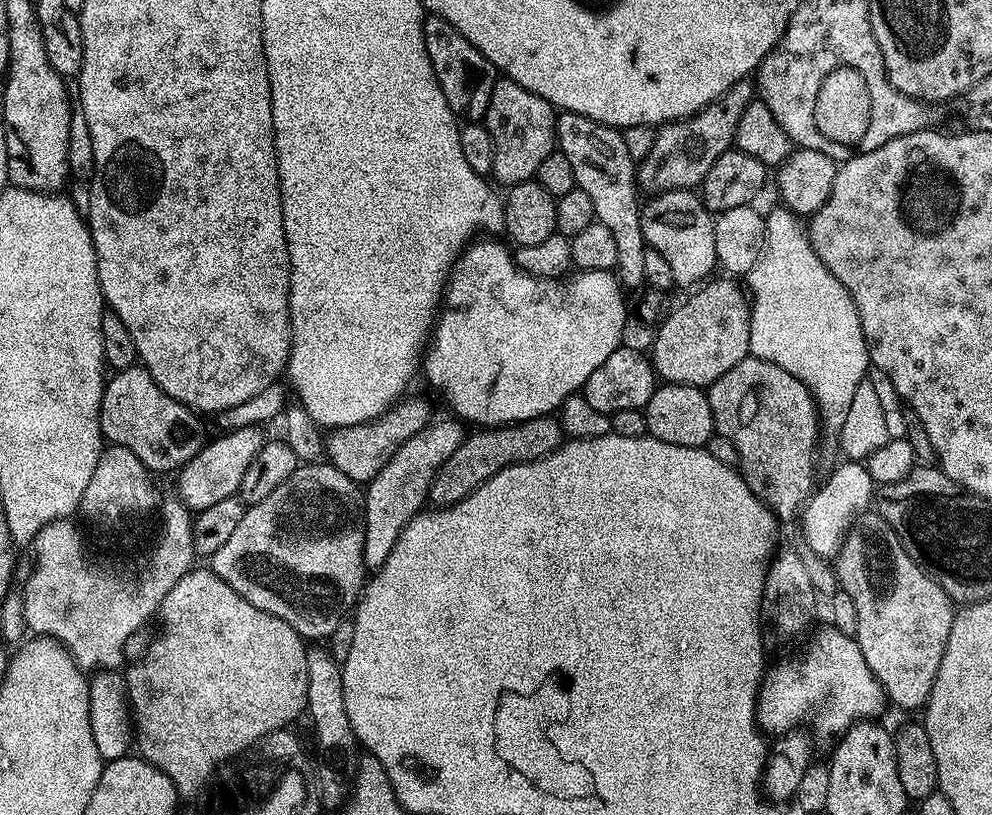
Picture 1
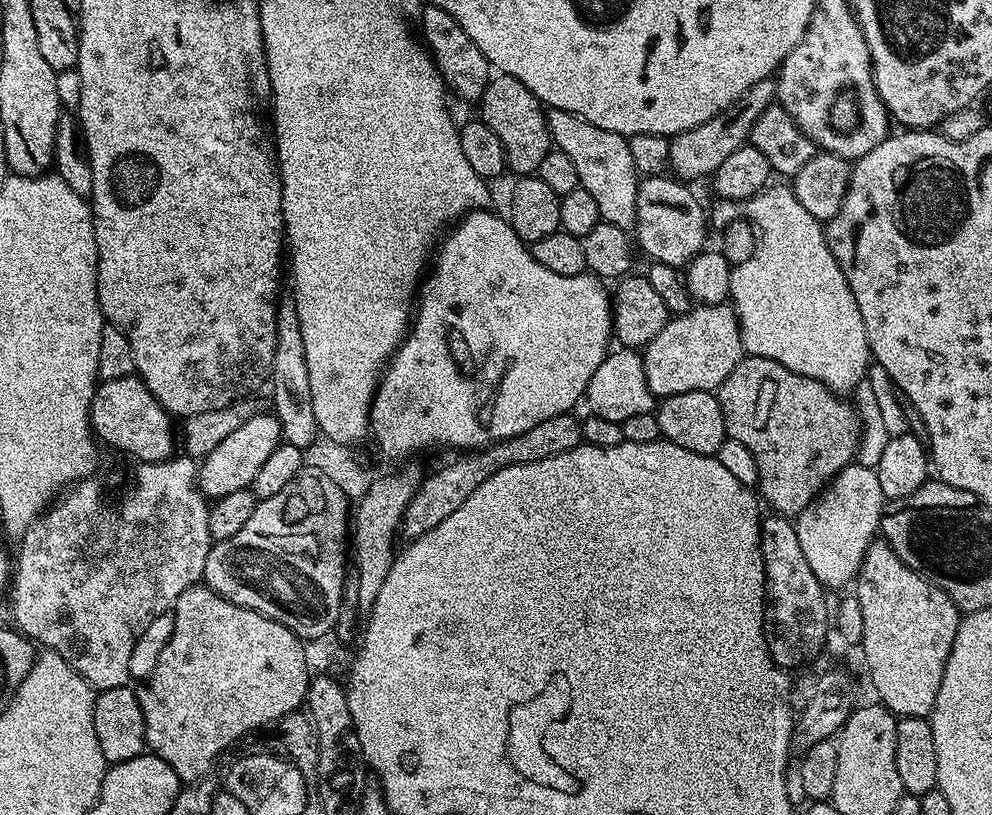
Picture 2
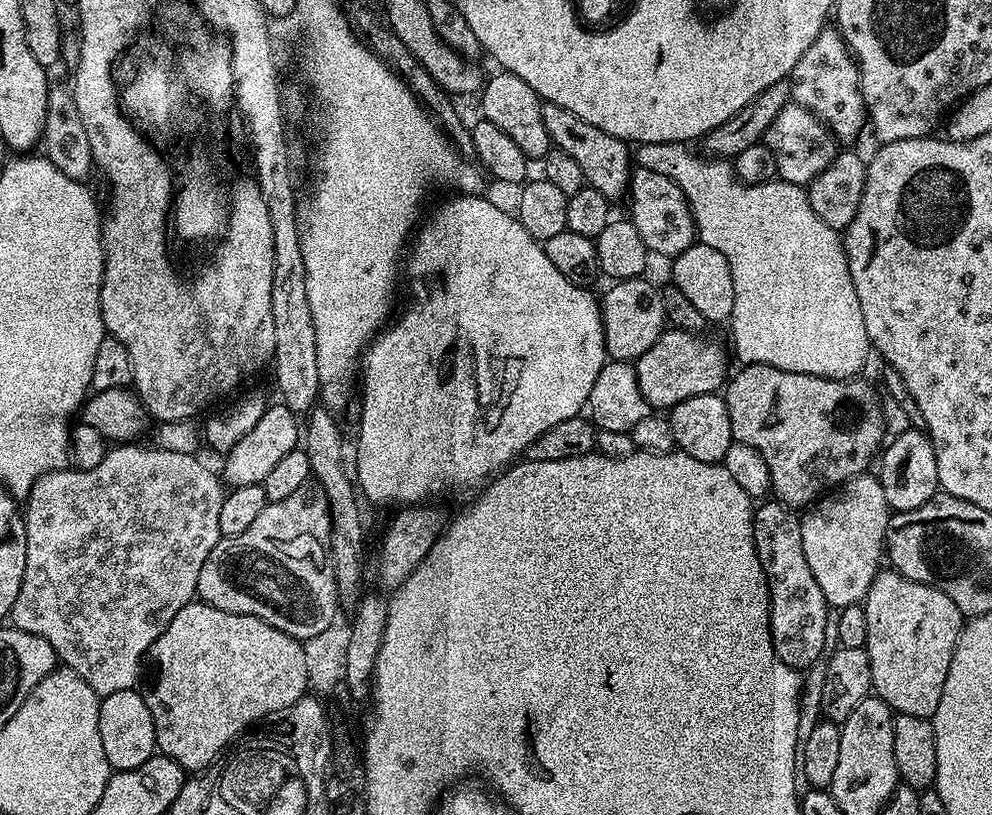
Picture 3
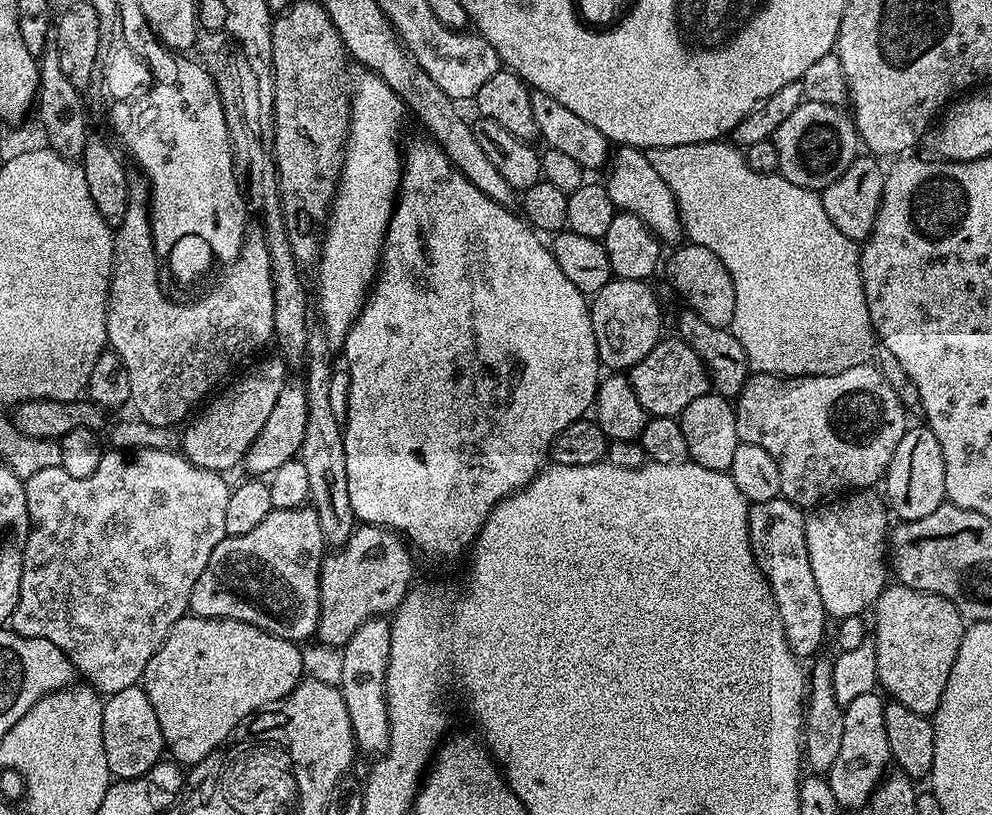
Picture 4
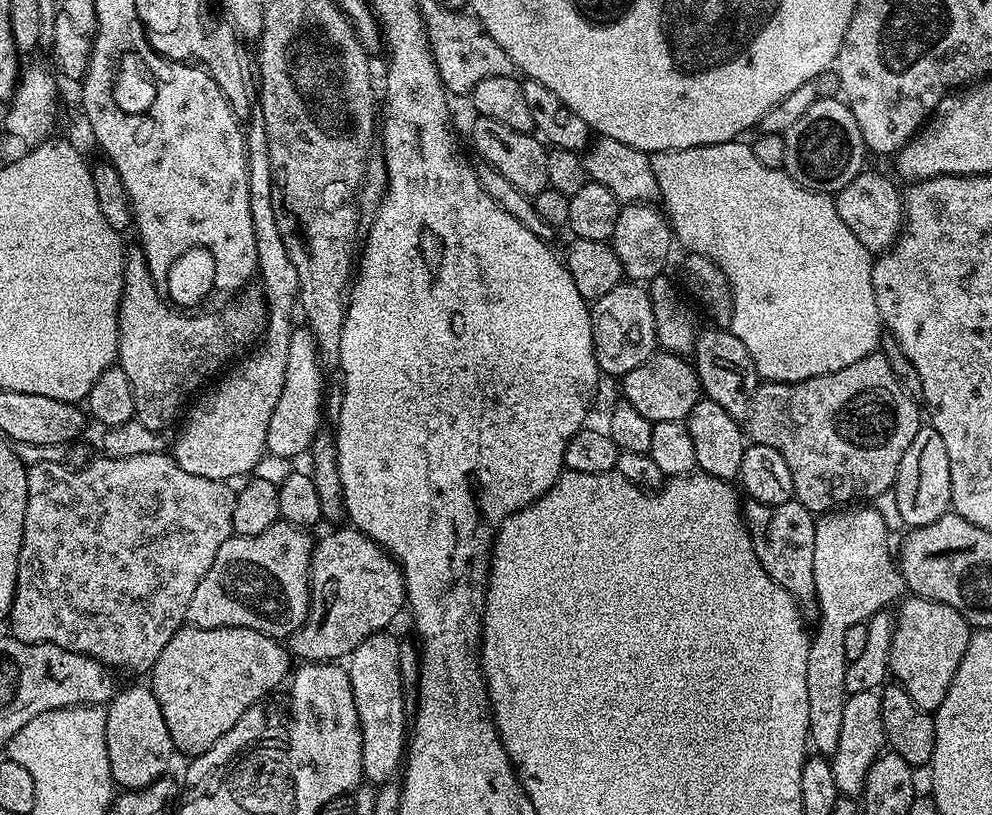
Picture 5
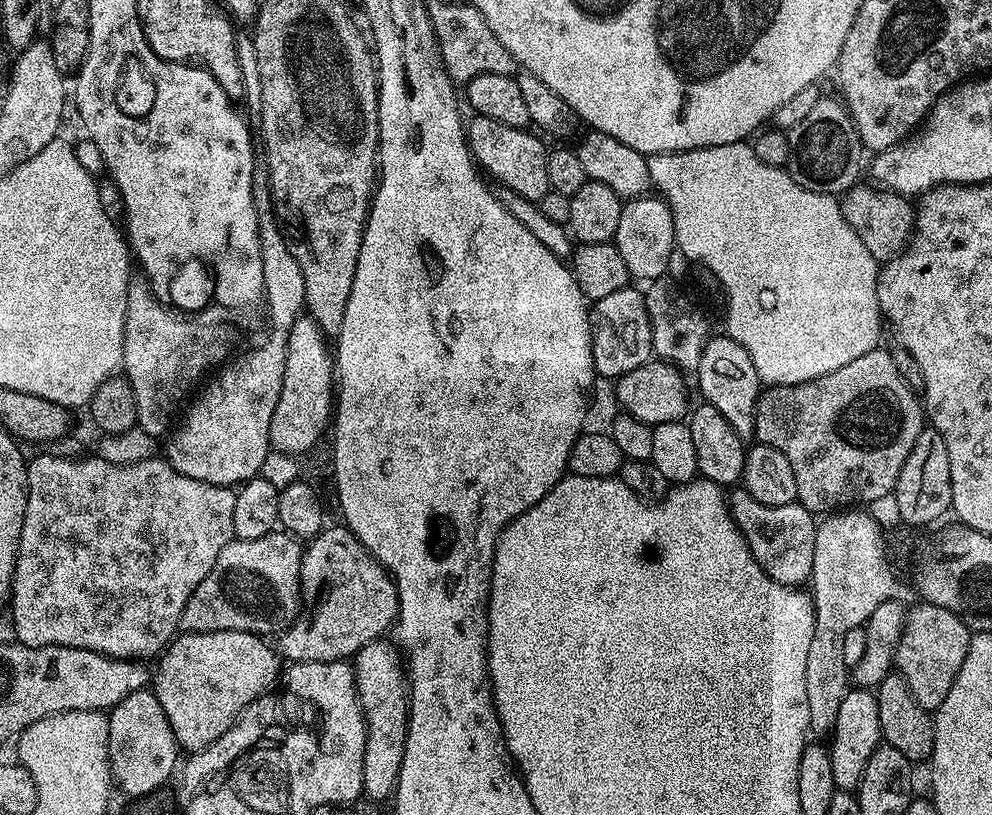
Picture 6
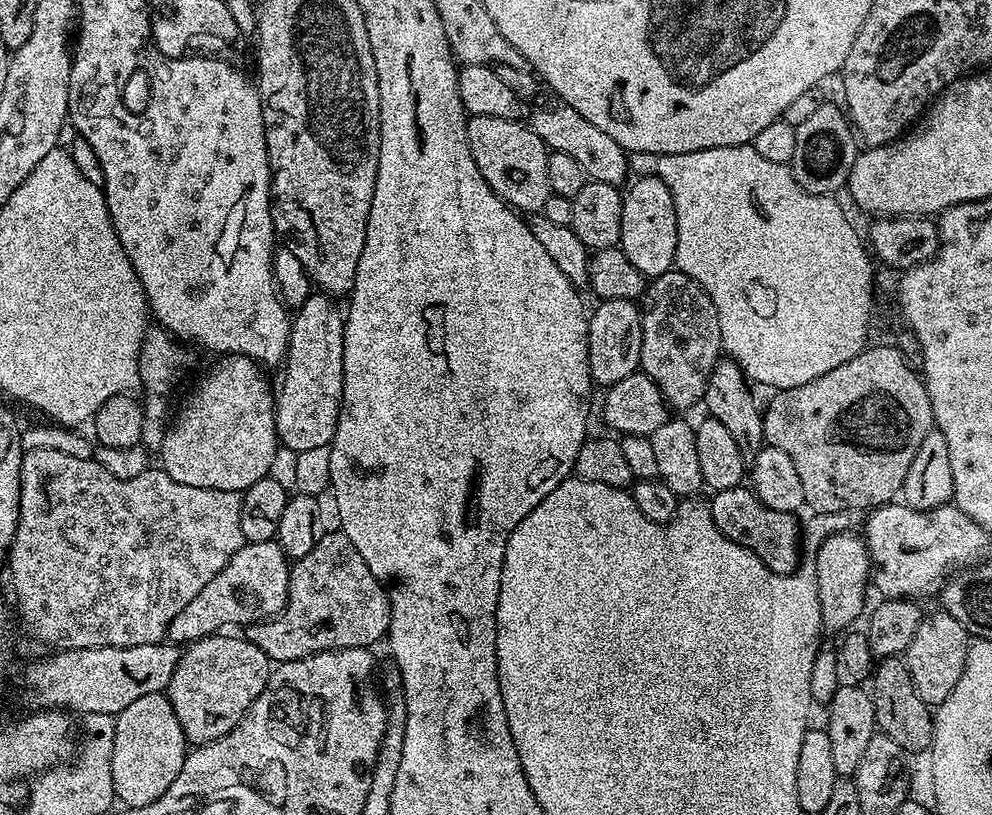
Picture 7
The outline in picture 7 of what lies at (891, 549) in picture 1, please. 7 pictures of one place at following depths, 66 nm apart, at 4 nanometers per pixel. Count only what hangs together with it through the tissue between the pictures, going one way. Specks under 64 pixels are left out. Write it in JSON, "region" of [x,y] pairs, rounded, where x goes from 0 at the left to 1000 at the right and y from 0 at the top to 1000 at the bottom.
{"region":[[[936,750],[932,755],[913,801],[917,832],[921,832],[921,847],[925,847],[925,856],[929,856],[929,861],[938,866],[954,861],[954,855],[958,847],[962,847],[966,832],[970,832],[978,789],[978,782],[970,763],[962,760],[957,751],[943,750]]]}

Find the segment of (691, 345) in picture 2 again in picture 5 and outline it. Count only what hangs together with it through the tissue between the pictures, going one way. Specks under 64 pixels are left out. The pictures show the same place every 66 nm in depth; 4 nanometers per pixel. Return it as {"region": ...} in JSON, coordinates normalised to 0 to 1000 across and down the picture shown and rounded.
{"region":[[[665,429],[645,449],[640,449],[627,463],[629,470],[628,490],[647,513],[658,518],[679,518],[680,515],[693,517],[696,503],[700,503],[703,491],[707,490],[706,466],[702,461],[702,453],[694,447],[689,436],[680,432]]]}

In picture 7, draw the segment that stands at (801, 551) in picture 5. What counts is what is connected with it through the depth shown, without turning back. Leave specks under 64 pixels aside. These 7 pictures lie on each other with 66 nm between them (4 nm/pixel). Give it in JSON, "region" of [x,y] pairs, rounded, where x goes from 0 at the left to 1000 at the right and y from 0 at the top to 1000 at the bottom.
{"region":[[[745,594],[736,601],[718,604],[716,622],[720,645],[732,655],[732,660],[743,663],[762,680],[773,697],[798,699],[803,696],[806,677],[806,648],[802,644],[803,634],[797,628],[776,626],[762,610],[757,598]]]}

